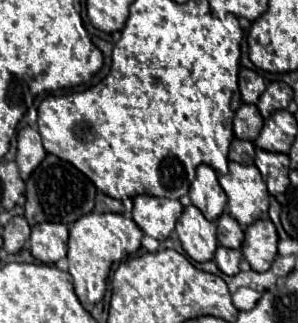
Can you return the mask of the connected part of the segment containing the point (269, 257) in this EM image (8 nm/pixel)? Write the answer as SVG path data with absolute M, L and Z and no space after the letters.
M259 219L245 229L245 241L241 253L249 261L253 271L267 271L277 257L277 231L269 219Z

